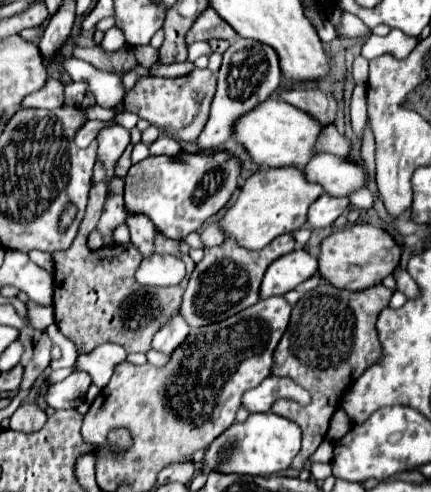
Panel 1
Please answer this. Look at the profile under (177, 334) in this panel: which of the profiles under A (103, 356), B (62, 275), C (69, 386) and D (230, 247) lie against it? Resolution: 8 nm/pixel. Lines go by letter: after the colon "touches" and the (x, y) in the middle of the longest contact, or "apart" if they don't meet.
A: apart
B: touches (161, 328)
C: apart
D: touches (184, 319)

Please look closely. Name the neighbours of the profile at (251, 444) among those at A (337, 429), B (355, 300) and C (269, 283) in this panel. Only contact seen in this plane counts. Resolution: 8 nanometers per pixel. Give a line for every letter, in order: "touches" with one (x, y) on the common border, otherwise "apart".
A: apart
B: touches (299, 429)
C: apart

